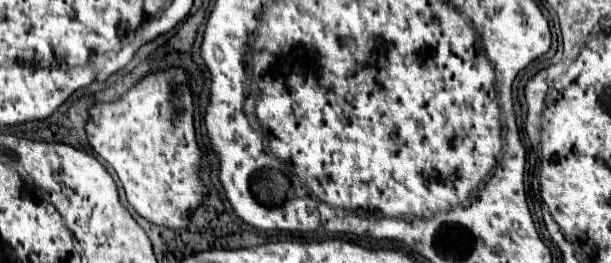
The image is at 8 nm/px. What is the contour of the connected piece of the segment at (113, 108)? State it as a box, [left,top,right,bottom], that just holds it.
[87,67,207,229]

